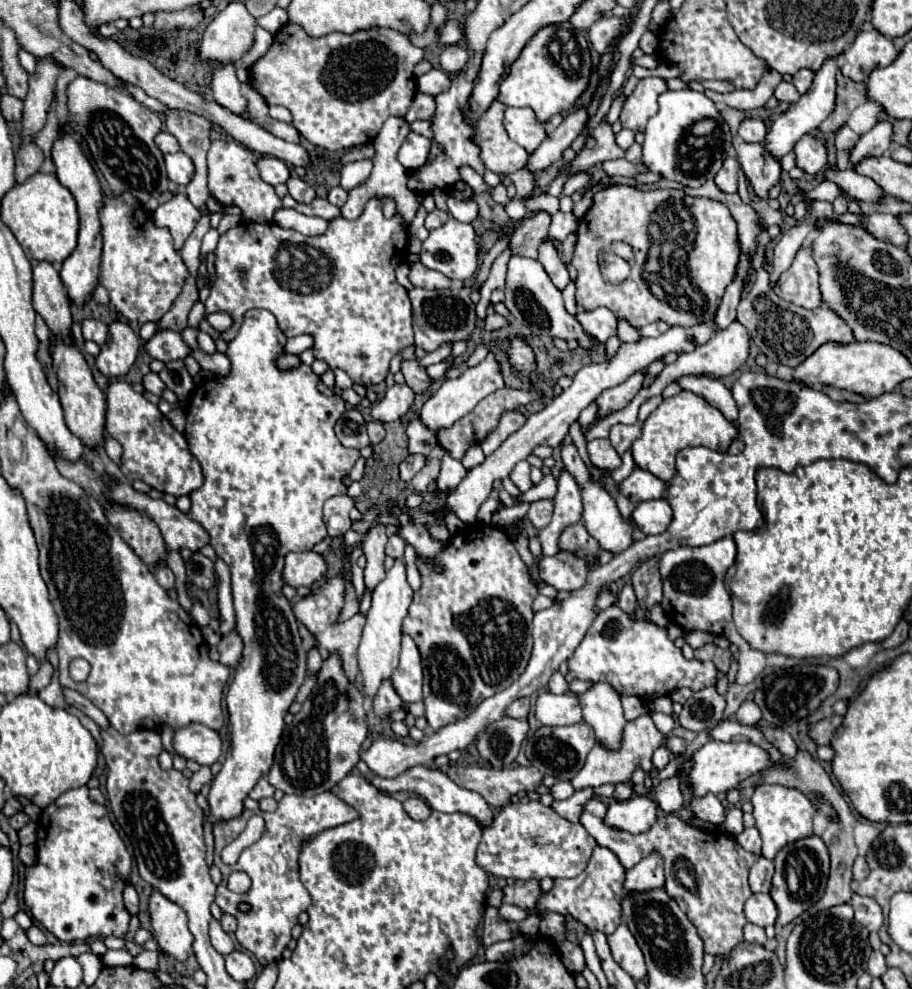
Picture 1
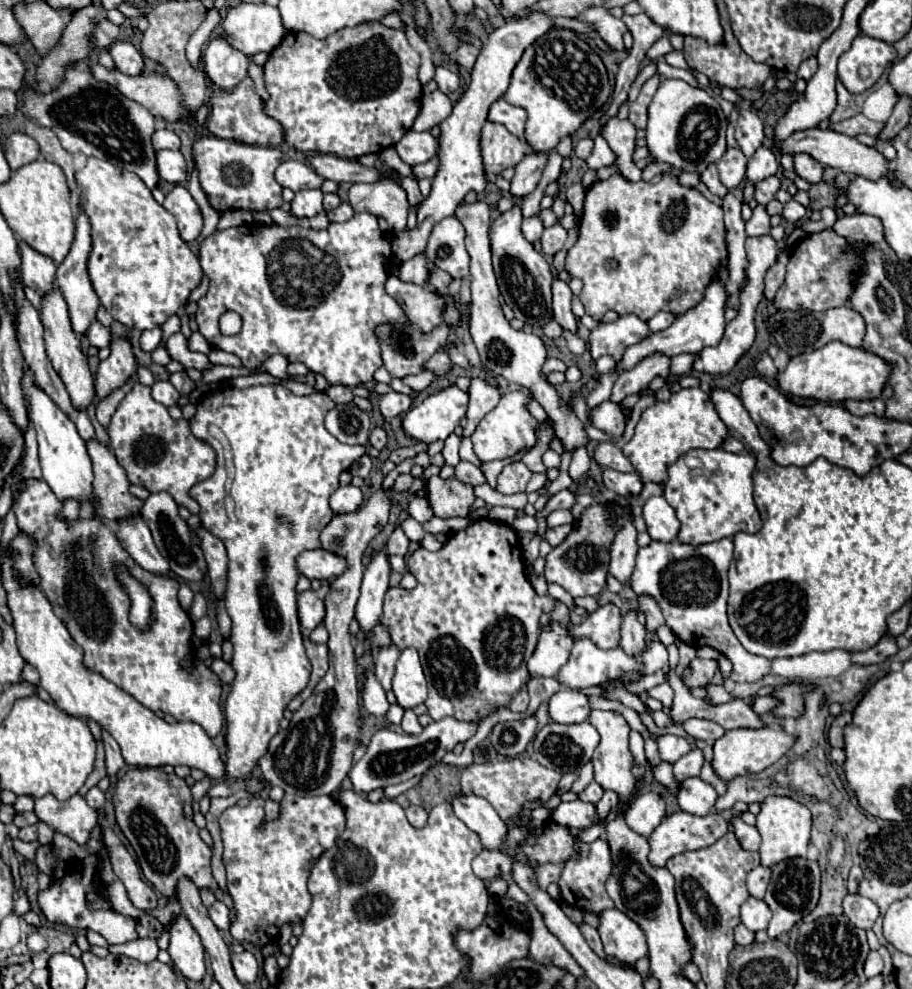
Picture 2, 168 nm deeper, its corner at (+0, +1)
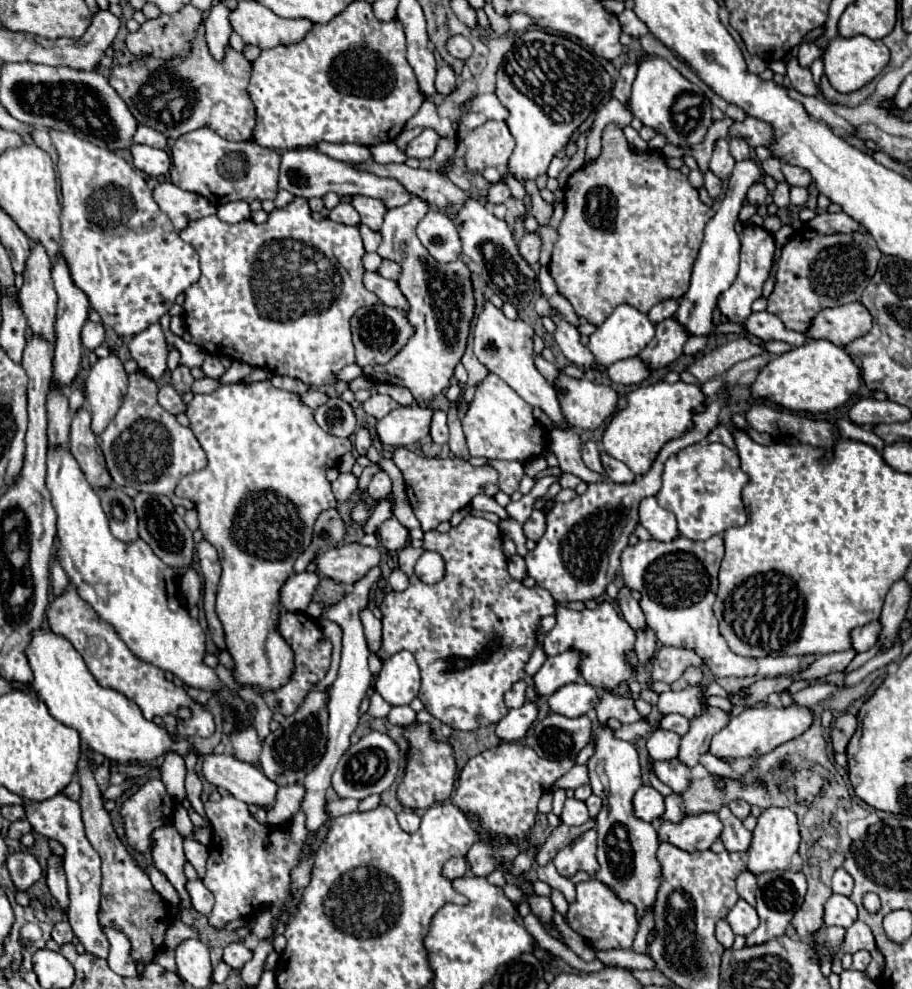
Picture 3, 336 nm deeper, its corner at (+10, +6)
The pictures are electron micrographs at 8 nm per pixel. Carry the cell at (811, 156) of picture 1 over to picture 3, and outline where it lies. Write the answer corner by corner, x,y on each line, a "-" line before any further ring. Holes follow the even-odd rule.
783,164
781,166
783,174
785,174
785,180
789,186
809,186
811,182
811,174
807,170
801,170
799,166
791,166
791,164

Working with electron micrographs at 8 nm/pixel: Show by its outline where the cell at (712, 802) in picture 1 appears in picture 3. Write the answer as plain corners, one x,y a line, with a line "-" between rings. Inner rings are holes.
679,760
669,762
653,762
657,778
667,784
675,794
683,794
689,788
689,768

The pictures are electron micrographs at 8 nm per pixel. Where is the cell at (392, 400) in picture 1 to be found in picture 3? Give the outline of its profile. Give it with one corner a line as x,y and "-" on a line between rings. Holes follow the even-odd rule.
373,392
371,398
367,402
363,402
363,408
367,414
375,416
377,420
387,416
391,410
395,410
399,404
391,398
391,396
385,396
385,394
379,394
379,392

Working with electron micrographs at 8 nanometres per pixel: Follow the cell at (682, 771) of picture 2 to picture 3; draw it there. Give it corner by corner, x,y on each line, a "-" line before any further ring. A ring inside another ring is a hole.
707,708
705,714
691,720
689,732
681,738
679,762
687,768
693,768
699,762
699,756
709,750
709,742
715,732
719,732
729,722
727,714
719,708

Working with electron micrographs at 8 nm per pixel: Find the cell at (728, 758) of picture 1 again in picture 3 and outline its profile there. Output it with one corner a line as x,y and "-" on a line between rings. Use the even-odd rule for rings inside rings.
791,704
789,708
745,708
739,716
731,716
729,724
713,736
709,752
717,758
759,758
803,734
811,726
811,722
813,716
809,708
797,708
795,704

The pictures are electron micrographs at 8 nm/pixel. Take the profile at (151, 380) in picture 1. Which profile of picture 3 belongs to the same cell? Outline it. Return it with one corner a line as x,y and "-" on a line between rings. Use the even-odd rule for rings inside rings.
167,384
167,386
161,386
159,392
157,392
157,402
171,414
179,414
179,412
185,412
185,404
181,400
181,396

